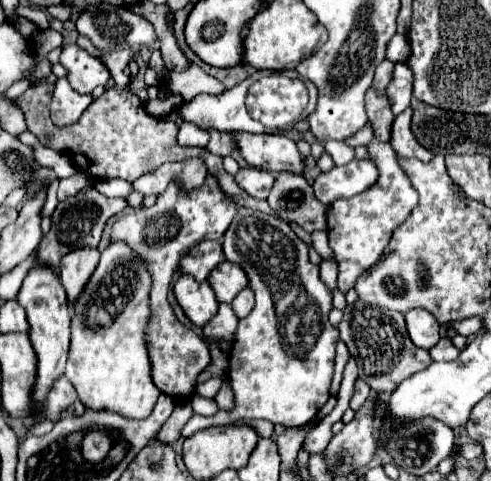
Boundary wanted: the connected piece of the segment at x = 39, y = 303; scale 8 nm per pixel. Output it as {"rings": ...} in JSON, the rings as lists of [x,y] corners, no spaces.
{"rings":[[[30,268],[16,302],[26,310],[30,322],[30,342],[38,356],[38,376],[34,384],[34,400],[38,406],[44,404],[52,382],[64,372],[70,344],[70,304],[66,300],[66,290],[62,288],[60,276],[50,272],[50,268]]]}

